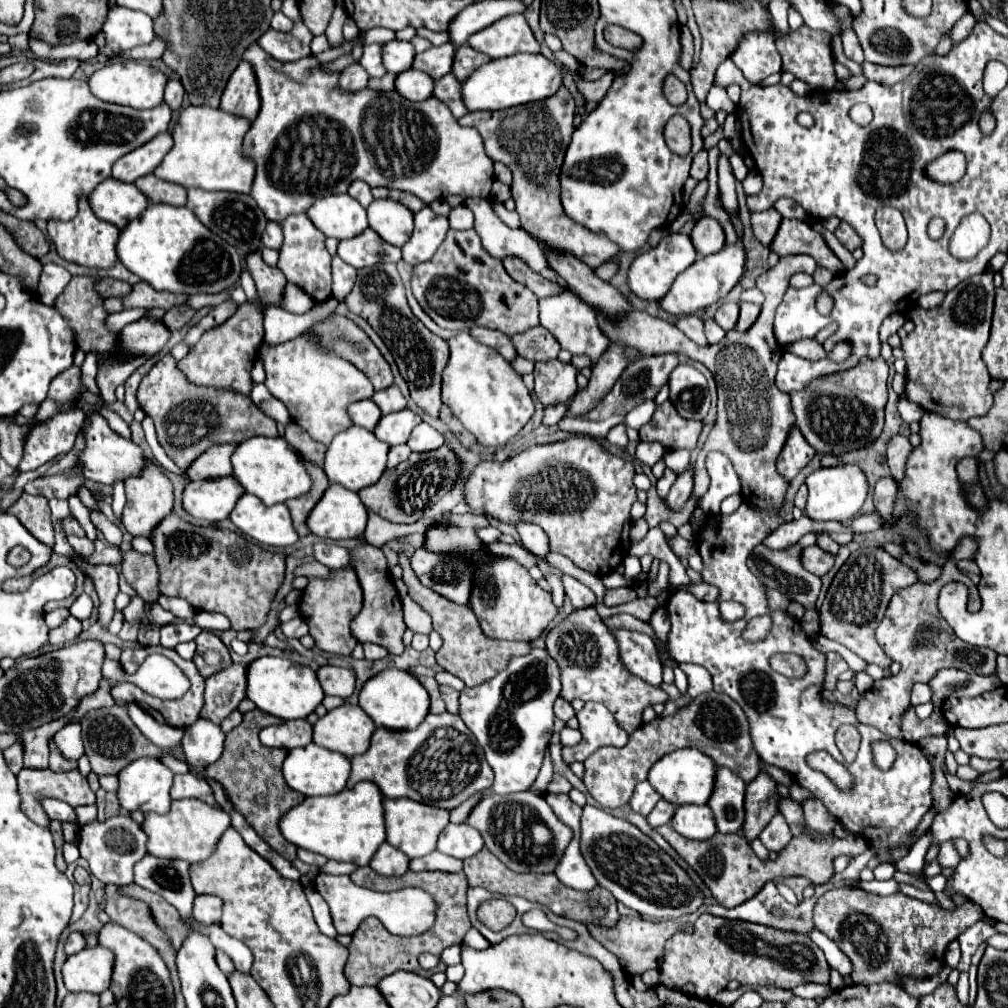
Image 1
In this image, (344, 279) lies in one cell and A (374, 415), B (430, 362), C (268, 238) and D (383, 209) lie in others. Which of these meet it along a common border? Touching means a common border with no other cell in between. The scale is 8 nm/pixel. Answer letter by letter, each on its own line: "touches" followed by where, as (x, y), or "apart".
A: apart
B: touches (353, 286)
C: apart
D: apart

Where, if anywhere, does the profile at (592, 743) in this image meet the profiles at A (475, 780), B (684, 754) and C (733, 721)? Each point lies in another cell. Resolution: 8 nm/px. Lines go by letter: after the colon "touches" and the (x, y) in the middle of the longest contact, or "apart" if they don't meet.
A: apart
B: apart
C: touches (609, 745)

